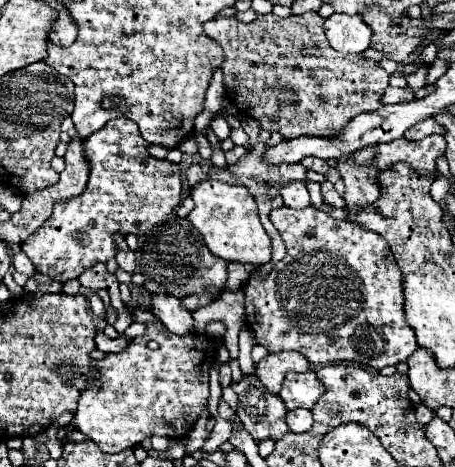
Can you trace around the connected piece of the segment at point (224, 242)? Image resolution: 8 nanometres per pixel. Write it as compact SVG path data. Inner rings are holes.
M203 180L191 190L195 208L189 212L191 224L201 232L209 252L227 262L261 266L271 260L271 238L265 234L253 196L245 186L231 186L215 180Z

